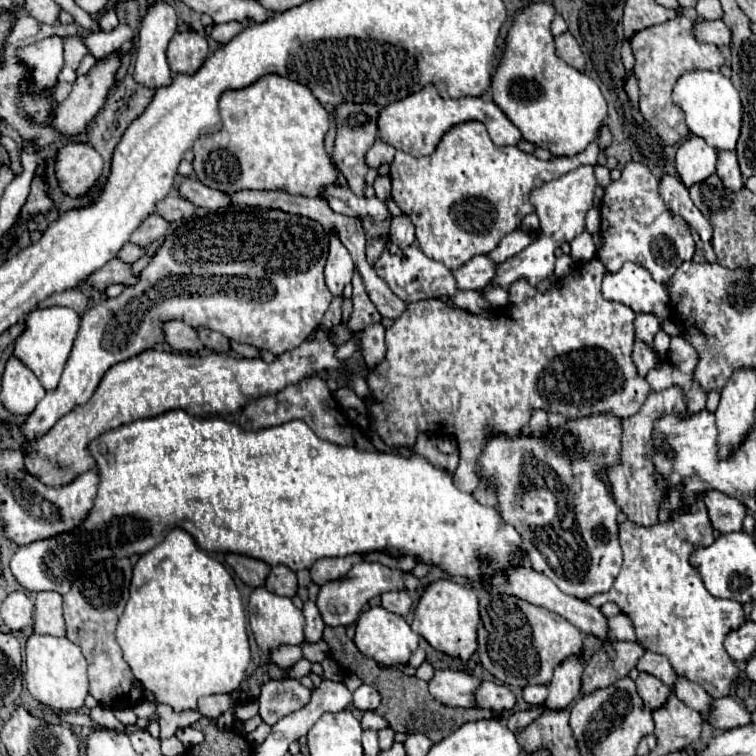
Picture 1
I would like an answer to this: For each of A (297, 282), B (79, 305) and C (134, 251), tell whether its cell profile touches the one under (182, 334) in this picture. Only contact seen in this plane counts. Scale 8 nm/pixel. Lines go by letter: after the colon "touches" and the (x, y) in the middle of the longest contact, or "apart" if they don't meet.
A: touches (171, 319)
B: apart
C: apart

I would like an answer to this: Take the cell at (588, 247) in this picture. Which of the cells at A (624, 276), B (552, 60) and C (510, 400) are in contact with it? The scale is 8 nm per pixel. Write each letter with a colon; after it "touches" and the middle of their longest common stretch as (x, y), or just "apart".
A: apart
B: apart
C: touches (587, 260)

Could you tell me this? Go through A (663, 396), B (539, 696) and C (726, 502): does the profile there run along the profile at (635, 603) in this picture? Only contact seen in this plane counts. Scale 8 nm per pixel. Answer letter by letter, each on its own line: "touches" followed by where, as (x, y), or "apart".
A: touches (641, 524)
B: apart
C: touches (707, 515)

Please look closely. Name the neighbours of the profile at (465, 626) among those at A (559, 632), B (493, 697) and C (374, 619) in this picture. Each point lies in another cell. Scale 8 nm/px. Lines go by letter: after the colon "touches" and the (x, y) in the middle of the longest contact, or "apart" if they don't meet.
A: touches (478, 606)
B: apart
C: touches (413, 630)

